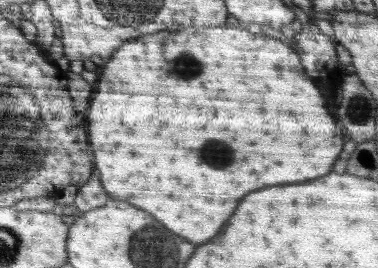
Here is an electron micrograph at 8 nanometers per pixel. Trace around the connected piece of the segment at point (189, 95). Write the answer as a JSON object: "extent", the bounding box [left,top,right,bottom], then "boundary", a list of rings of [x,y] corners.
{"extent":[91,24,343,244],"boundary":[[[223,24],[215,28],[205,28],[205,26],[188,28],[191,30],[183,28],[181,32],[175,32],[175,34],[159,32],[159,34],[137,38],[135,42],[127,42],[127,46],[123,46],[123,50],[109,62],[109,66],[101,74],[103,84],[99,84],[99,92],[91,106],[91,130],[93,130],[91,142],[97,154],[97,168],[103,176],[107,192],[113,198],[127,200],[133,206],[139,206],[141,210],[147,210],[149,214],[155,214],[155,218],[159,218],[175,234],[187,238],[189,242],[203,244],[211,240],[223,228],[223,224],[229,220],[229,216],[237,208],[239,200],[247,196],[249,192],[261,190],[265,186],[275,186],[275,184],[315,180],[329,174],[331,166],[335,164],[337,156],[343,150],[343,136],[333,116],[325,108],[325,100],[321,92],[315,88],[313,80],[305,72],[301,72],[301,62],[295,50],[291,50],[283,42],[269,38],[269,35],[258,30],[249,34],[245,32],[245,27],[237,30]]]}

